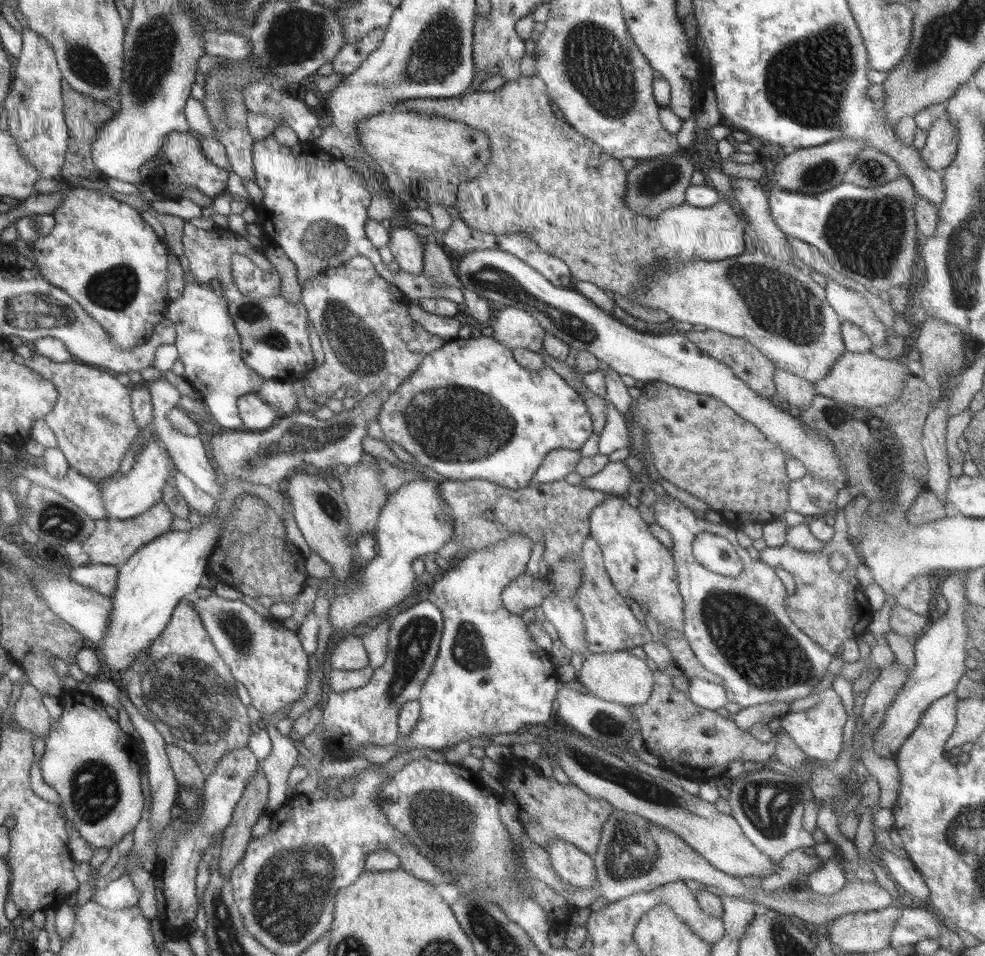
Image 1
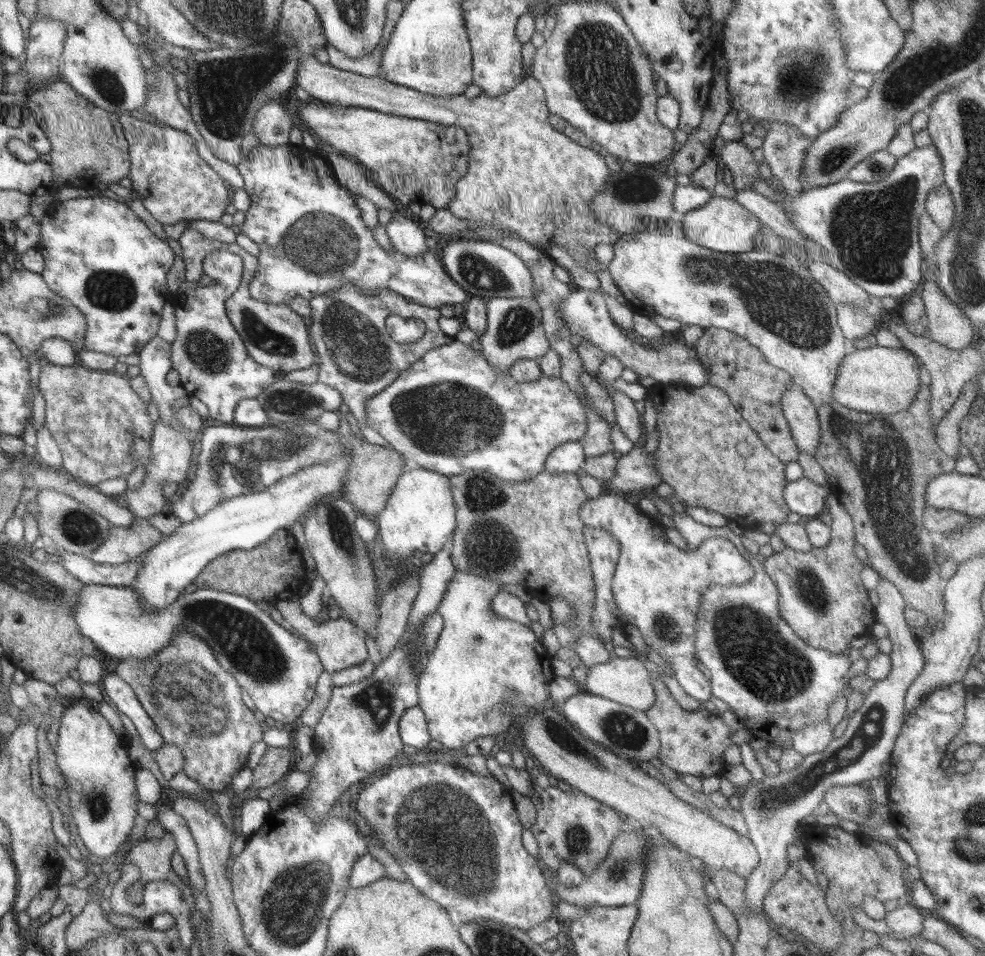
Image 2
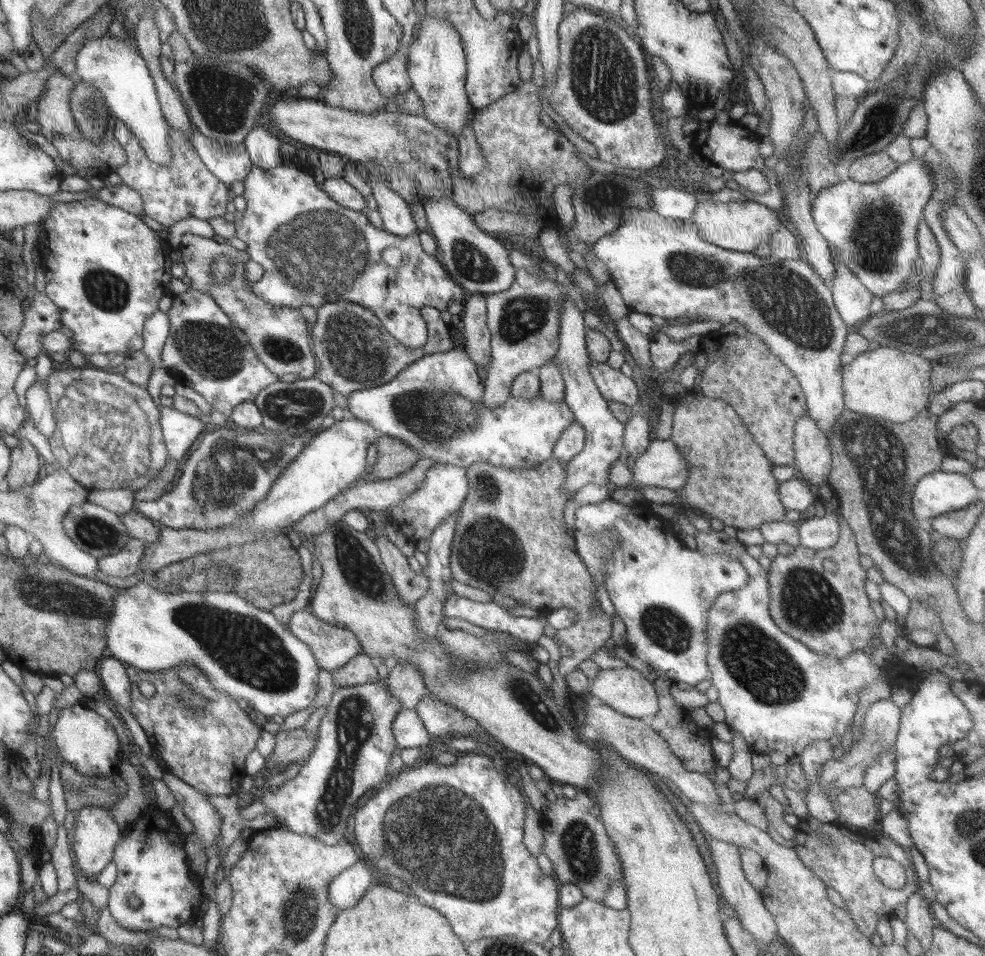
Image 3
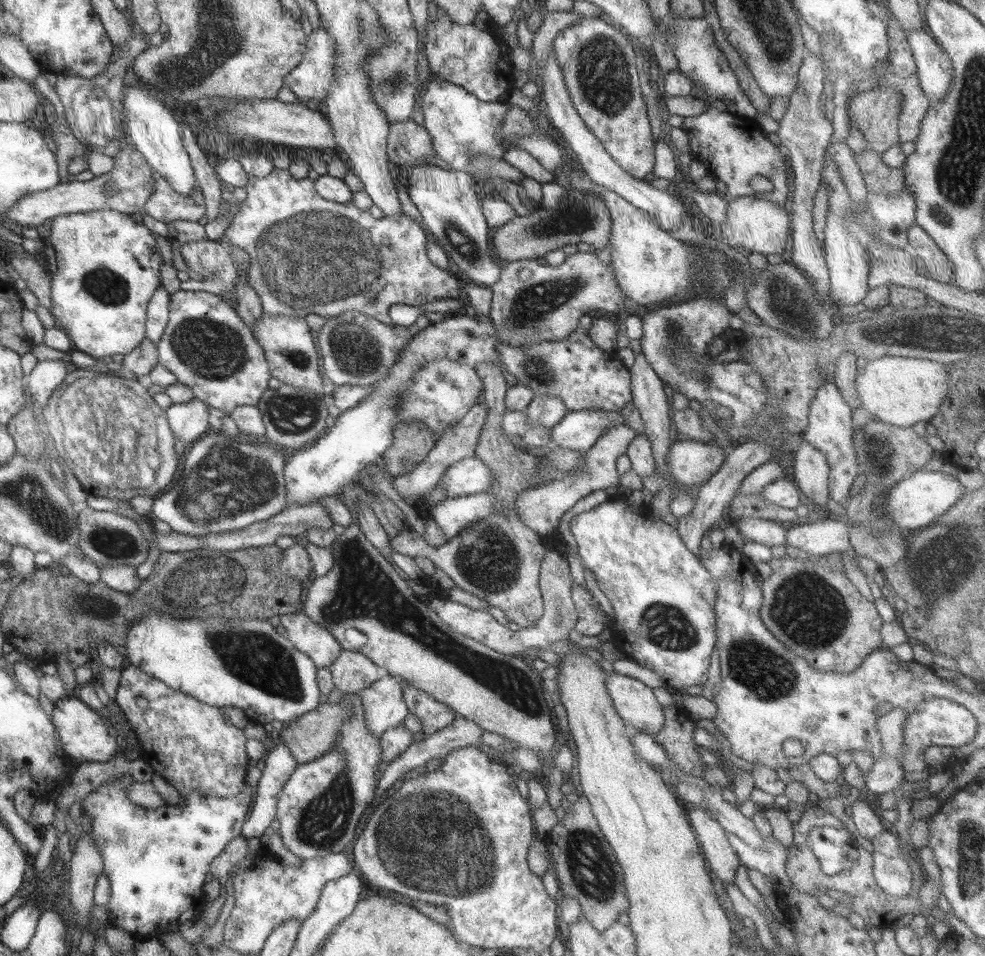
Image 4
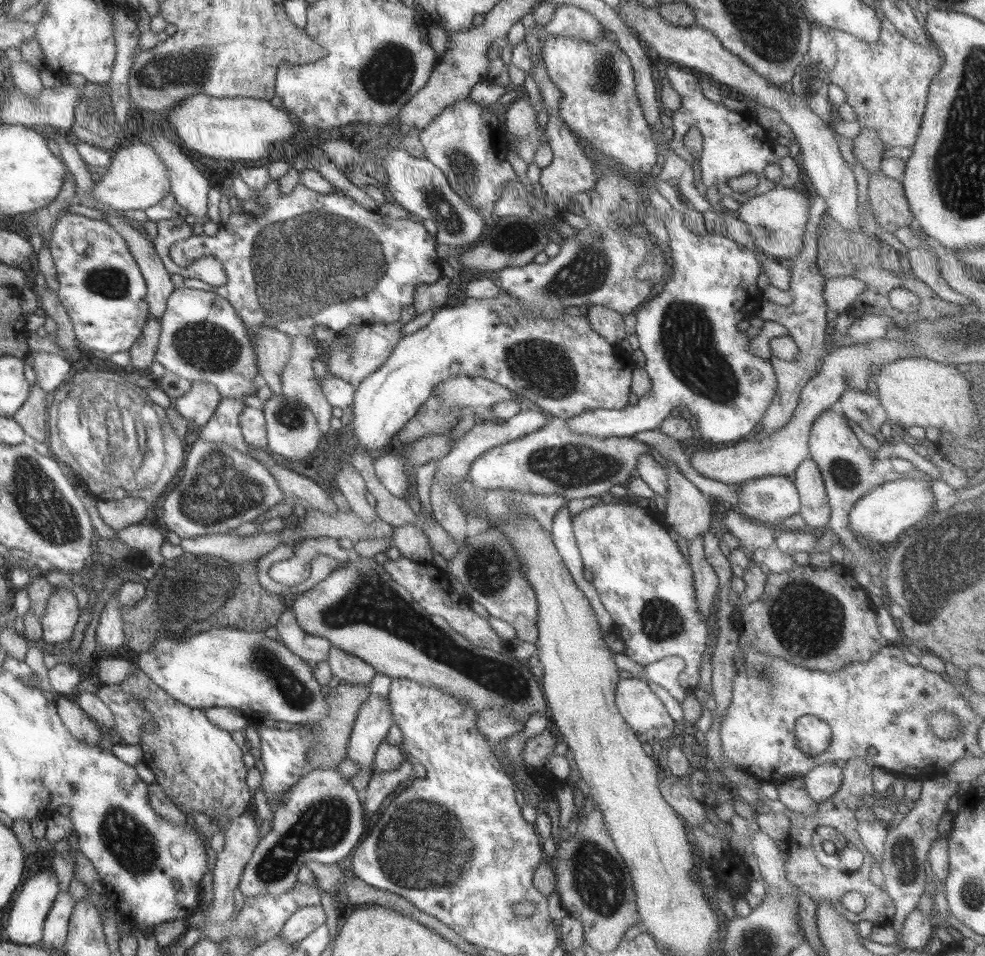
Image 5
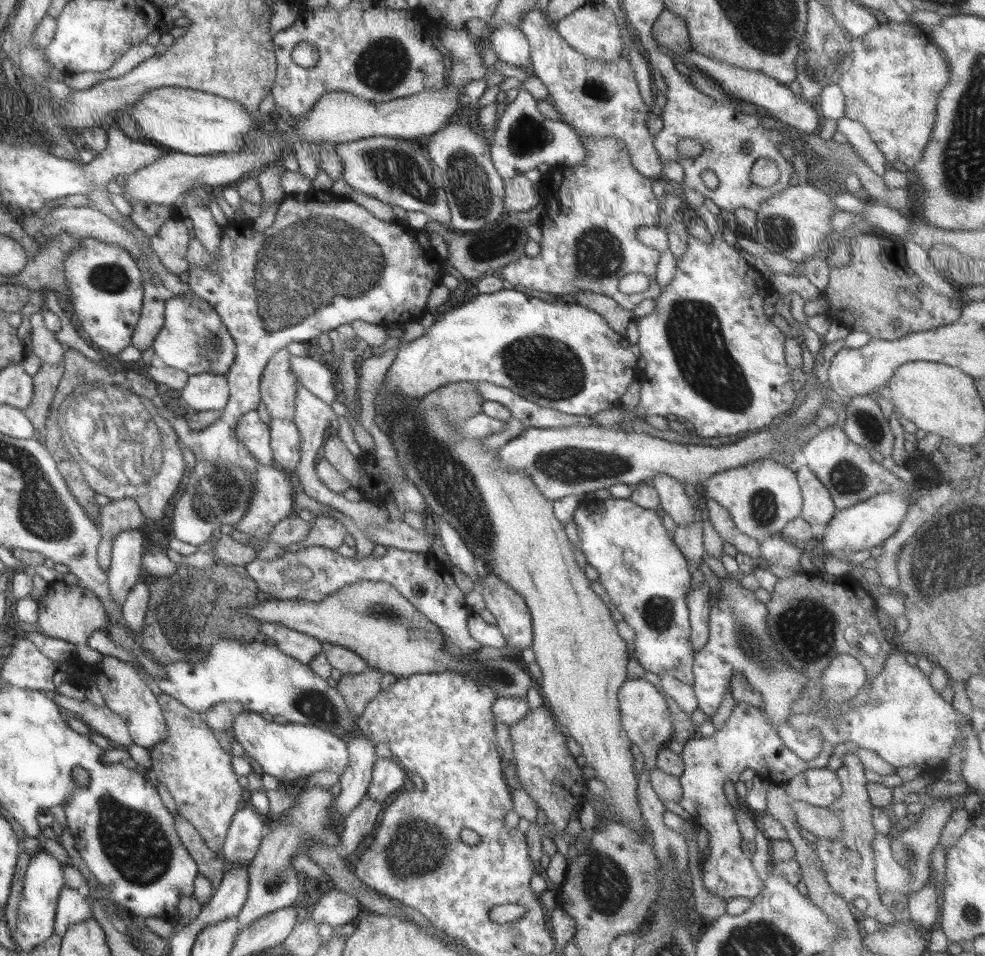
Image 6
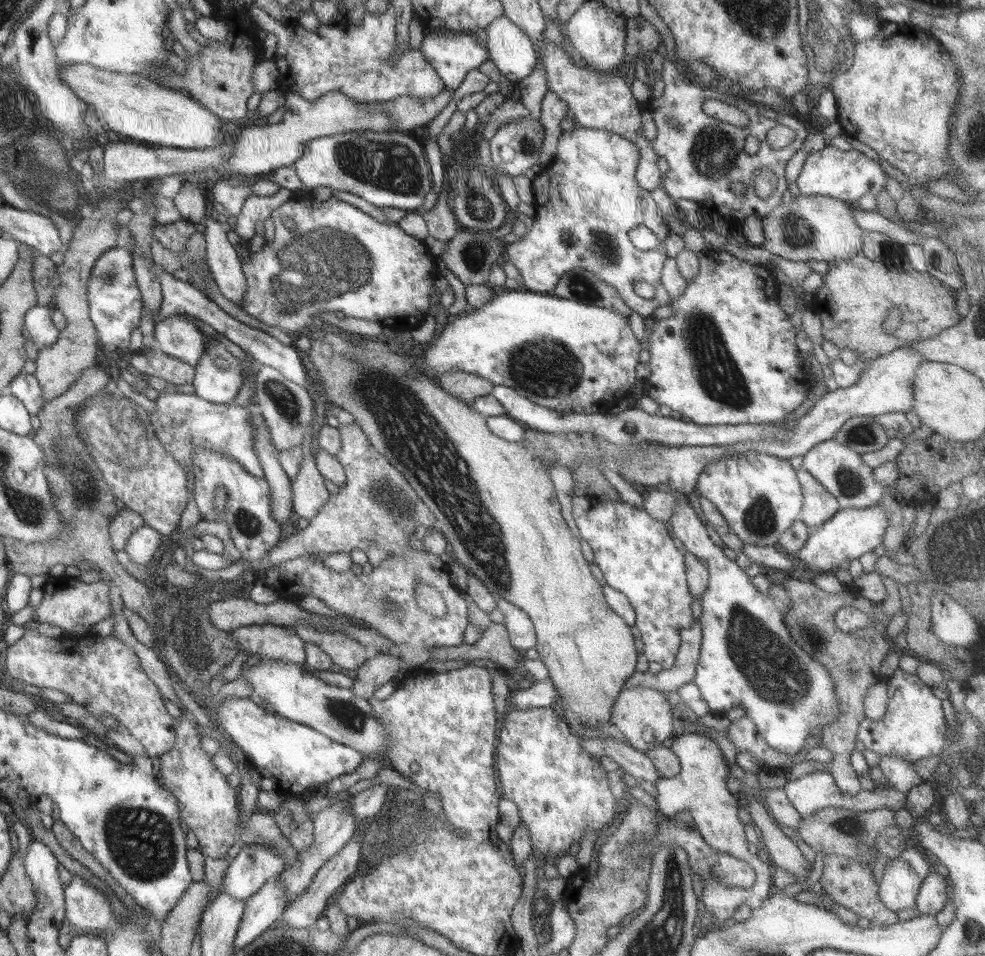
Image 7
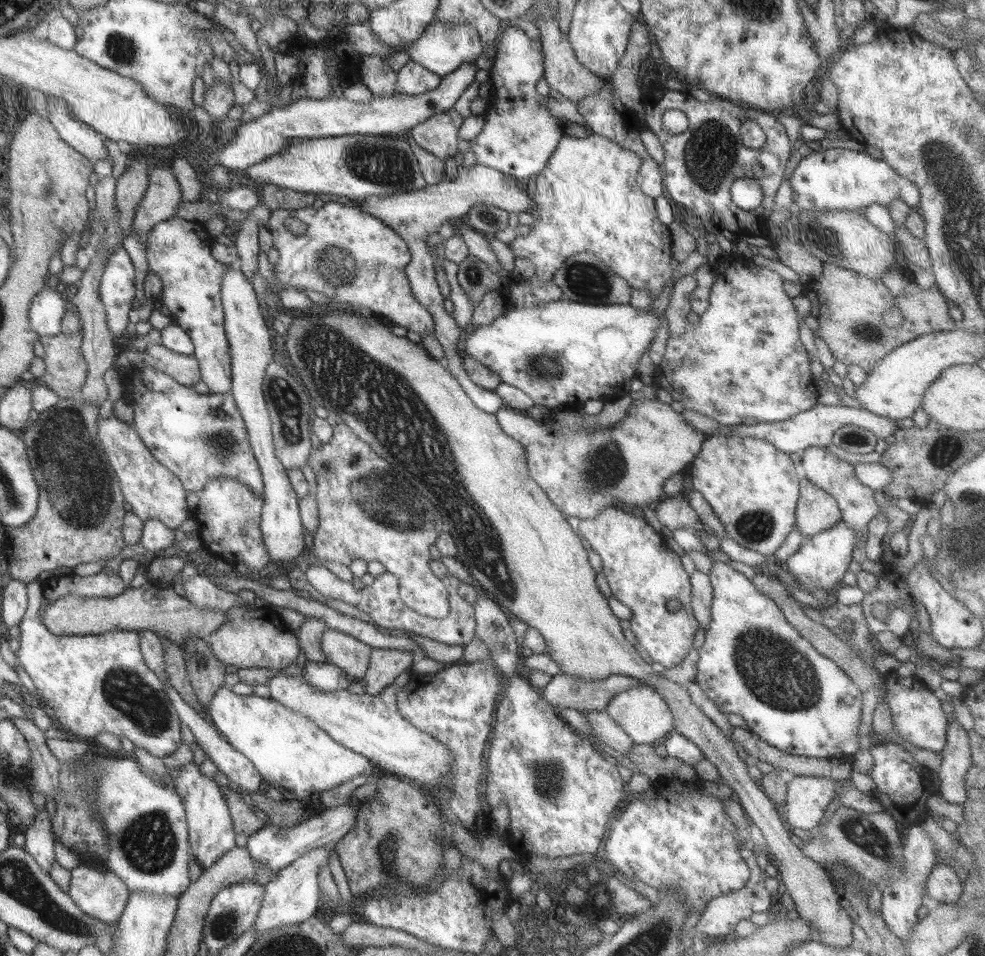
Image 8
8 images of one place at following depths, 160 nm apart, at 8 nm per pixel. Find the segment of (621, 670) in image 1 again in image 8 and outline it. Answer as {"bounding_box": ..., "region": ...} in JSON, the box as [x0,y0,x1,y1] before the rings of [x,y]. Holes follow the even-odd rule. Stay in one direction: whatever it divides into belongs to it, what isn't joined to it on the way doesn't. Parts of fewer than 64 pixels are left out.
{"bounding_box":[605,685,675,745],"region":[[[636,685],[615,695],[606,706],[605,713],[632,738],[634,745],[656,745],[675,730],[670,708],[659,692],[648,685]]]}

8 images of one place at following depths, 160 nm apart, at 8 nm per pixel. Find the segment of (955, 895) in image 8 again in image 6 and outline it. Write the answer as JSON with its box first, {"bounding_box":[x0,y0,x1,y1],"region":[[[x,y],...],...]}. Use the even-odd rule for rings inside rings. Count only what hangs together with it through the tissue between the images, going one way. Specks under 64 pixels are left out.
{"bounding_box":[907,884,940,933],"region":[[[928,884],[907,897],[910,918],[927,933],[940,921],[938,888]]]}

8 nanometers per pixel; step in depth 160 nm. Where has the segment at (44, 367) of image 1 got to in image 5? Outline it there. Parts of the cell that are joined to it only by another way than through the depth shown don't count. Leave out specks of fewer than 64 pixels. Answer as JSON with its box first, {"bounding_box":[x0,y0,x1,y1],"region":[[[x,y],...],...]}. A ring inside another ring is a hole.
{"bounding_box":[47,369,184,506],"region":[[[83,369],[75,370],[74,375],[51,394],[47,411],[51,453],[74,470],[76,478],[94,497],[105,501],[138,497],[152,506],[182,468],[184,444],[170,426],[164,408],[150,400],[145,388],[131,384],[125,377],[121,382],[110,382],[90,378],[90,374]]]}

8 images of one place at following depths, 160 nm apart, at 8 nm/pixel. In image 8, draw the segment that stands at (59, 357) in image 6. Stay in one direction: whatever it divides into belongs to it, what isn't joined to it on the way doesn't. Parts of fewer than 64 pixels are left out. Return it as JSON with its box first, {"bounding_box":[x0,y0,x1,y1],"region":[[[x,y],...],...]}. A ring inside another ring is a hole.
{"bounding_box":[30,286,71,337],"region":[[[47,286],[33,298],[33,304],[30,305],[30,322],[43,337],[60,334],[63,316],[71,309],[68,290],[64,287],[57,289],[66,295],[61,296],[55,288]]]}

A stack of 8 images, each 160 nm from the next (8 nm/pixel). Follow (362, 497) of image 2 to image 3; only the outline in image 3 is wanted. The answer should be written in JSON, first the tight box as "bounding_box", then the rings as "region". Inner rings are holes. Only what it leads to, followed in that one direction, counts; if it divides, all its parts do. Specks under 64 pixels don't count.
{"bounding_box":[360,435,421,481],"region":[[[390,435],[380,436],[375,445],[378,452],[376,466],[370,475],[366,475],[365,471],[360,480],[375,481],[394,478],[395,475],[409,471],[421,458],[413,446]]]}

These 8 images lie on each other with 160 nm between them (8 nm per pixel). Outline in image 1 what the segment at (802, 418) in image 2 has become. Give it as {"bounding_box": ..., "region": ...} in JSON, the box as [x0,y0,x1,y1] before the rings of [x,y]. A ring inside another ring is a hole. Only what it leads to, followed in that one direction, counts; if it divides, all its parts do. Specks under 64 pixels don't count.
{"bounding_box":[774,368,817,415],"region":[[[776,368],[774,382],[777,388],[777,402],[798,415],[817,395],[814,383],[778,368]]]}

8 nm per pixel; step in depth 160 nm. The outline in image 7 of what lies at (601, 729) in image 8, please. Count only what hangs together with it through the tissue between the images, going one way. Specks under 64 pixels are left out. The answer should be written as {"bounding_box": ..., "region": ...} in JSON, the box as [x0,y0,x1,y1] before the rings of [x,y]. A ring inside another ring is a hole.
{"bounding_box":[586,738,661,784],"region":[[[594,738],[586,742],[586,748],[595,758],[609,756],[637,780],[647,780],[655,784],[656,780],[661,778],[649,756],[626,741],[615,738],[610,738],[610,740]]]}

